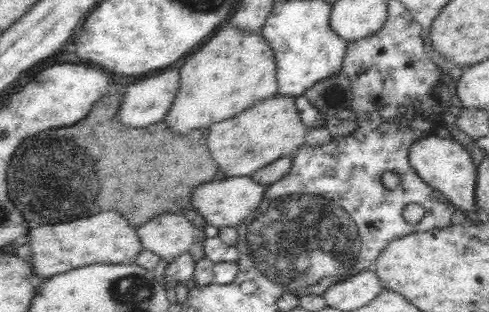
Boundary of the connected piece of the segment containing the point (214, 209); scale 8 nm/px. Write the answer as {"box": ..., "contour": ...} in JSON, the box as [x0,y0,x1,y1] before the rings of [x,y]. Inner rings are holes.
{"box":[191,176,266,227],"contour":[[[250,176],[212,180],[194,189],[191,193],[191,208],[200,213],[208,225],[235,227],[260,205],[265,189],[266,186],[256,183]]]}

